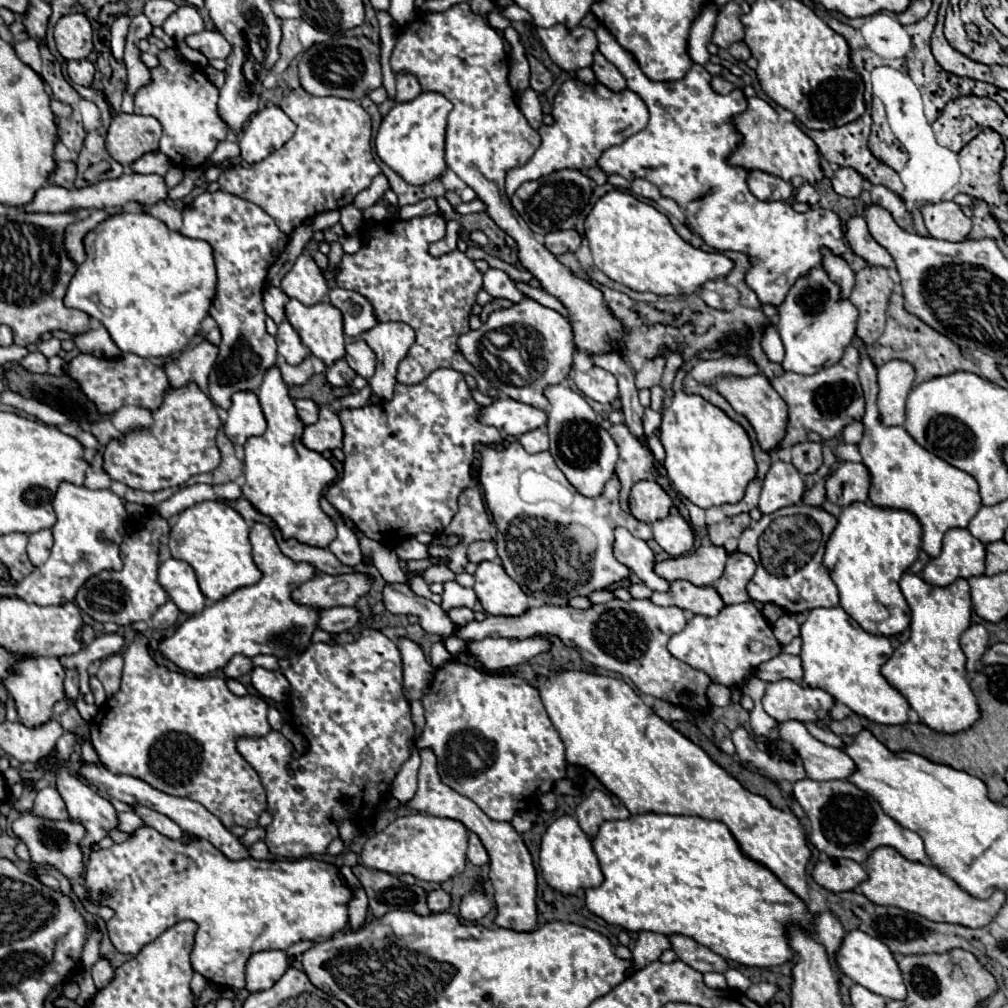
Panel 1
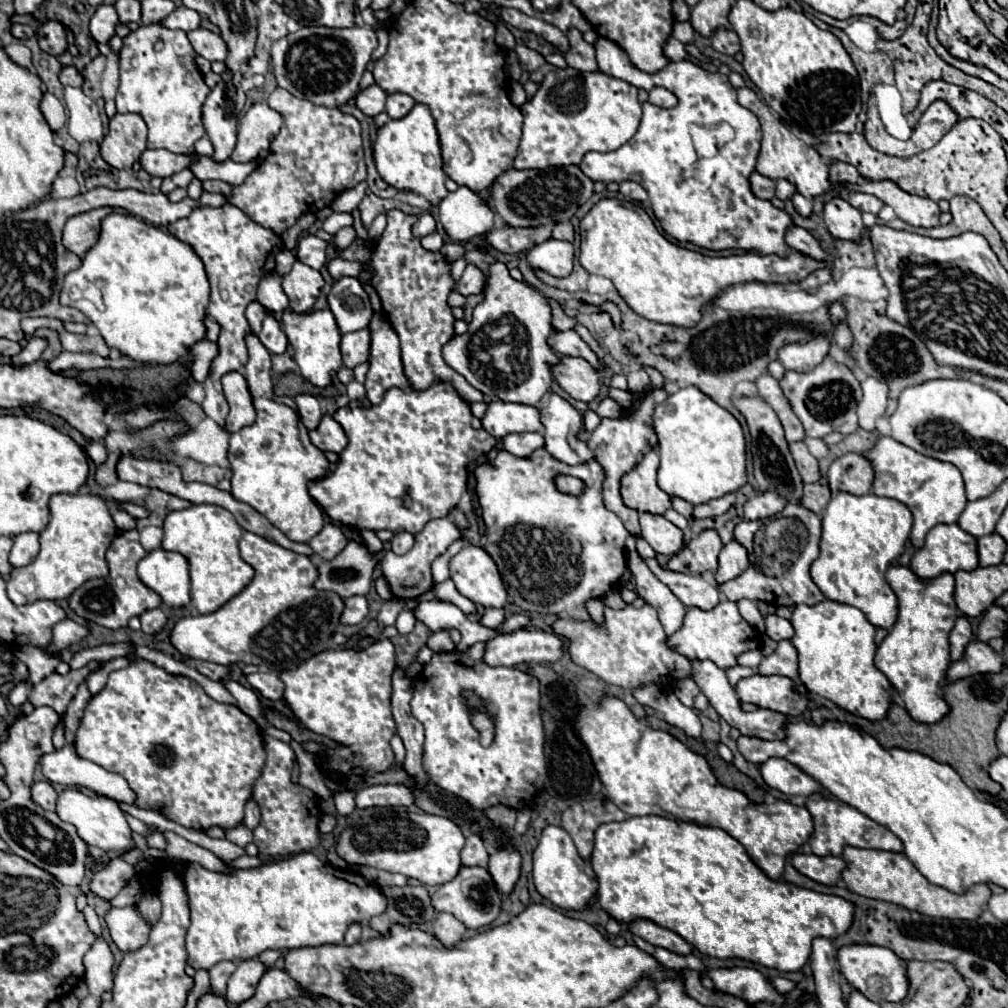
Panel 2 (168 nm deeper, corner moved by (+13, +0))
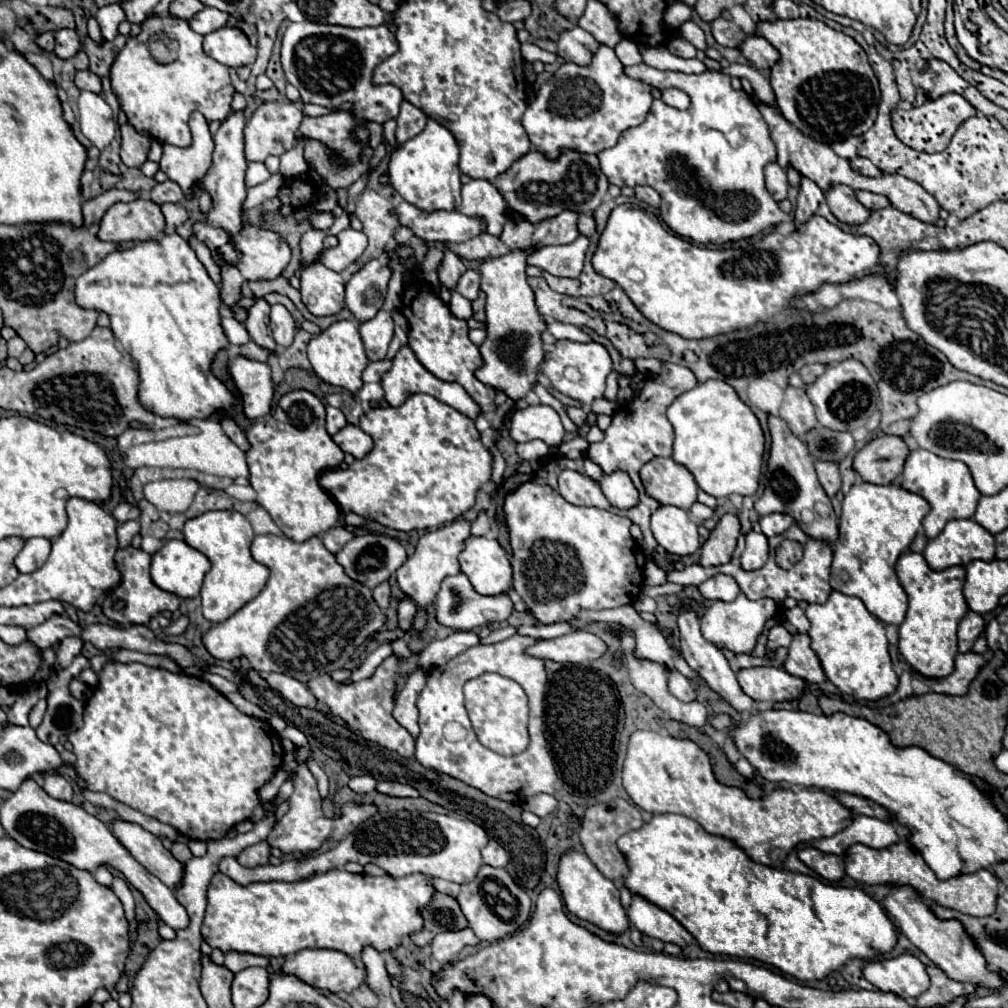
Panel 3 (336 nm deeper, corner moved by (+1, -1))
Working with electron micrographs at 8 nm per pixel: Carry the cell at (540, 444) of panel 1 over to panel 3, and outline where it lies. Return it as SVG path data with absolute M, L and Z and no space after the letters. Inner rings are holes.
M529 440L523 444L517 444L517 454L521 460L539 460L549 454L549 446L543 444L543 440Z

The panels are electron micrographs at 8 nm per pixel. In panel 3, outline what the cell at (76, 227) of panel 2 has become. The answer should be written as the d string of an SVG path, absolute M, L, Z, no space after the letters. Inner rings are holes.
M139 198L135 202L119 202L113 204L101 224L99 224L99 240L103 242L139 242L139 240L155 240L163 234L165 220L159 204Z

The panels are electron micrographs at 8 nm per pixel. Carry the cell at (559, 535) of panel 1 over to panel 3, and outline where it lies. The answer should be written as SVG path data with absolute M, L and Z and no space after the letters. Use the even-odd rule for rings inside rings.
M581 456L577 460L555 458L547 462L545 468L539 470L539 474L519 484L513 492L505 496L503 512L505 512L505 522L507 522L511 548L513 548L513 556L511 556L513 590L523 598L531 614L541 624L567 622L567 620L577 618L583 610L603 610L603 608L617 608L623 604L633 604L643 588L643 568L647 560L645 560L643 548L629 534L631 520L627 520L625 516L611 514L607 510L569 504L557 492L557 476L565 468L577 470L585 476L599 480L601 486L605 488L605 496L609 502L637 502L637 490L625 472L603 474L601 468L593 464L587 456Z

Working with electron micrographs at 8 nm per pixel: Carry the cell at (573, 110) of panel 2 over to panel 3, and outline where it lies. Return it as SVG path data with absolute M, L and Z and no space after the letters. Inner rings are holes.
M599 46L589 66L561 64L553 78L539 88L537 98L527 106L523 128L533 148L547 156L547 160L559 160L567 150L597 154L613 148L627 128L643 124L653 102L651 90L649 84L629 78L623 72L623 64L613 48Z

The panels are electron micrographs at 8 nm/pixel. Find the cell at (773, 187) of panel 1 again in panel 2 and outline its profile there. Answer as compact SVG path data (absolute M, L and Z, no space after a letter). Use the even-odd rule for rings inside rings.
M757 171L751 175L751 189L759 199L773 199L775 197L775 181L769 177L759 175Z

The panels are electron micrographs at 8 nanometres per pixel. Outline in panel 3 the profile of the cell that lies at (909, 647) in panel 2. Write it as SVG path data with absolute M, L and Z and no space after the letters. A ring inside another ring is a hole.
M905 552L897 560L897 576L909 596L909 610L899 626L899 654L903 662L923 678L945 678L955 668L957 656L957 626L969 612L963 598L965 568L951 566L935 572L927 566L925 558L915 552Z

